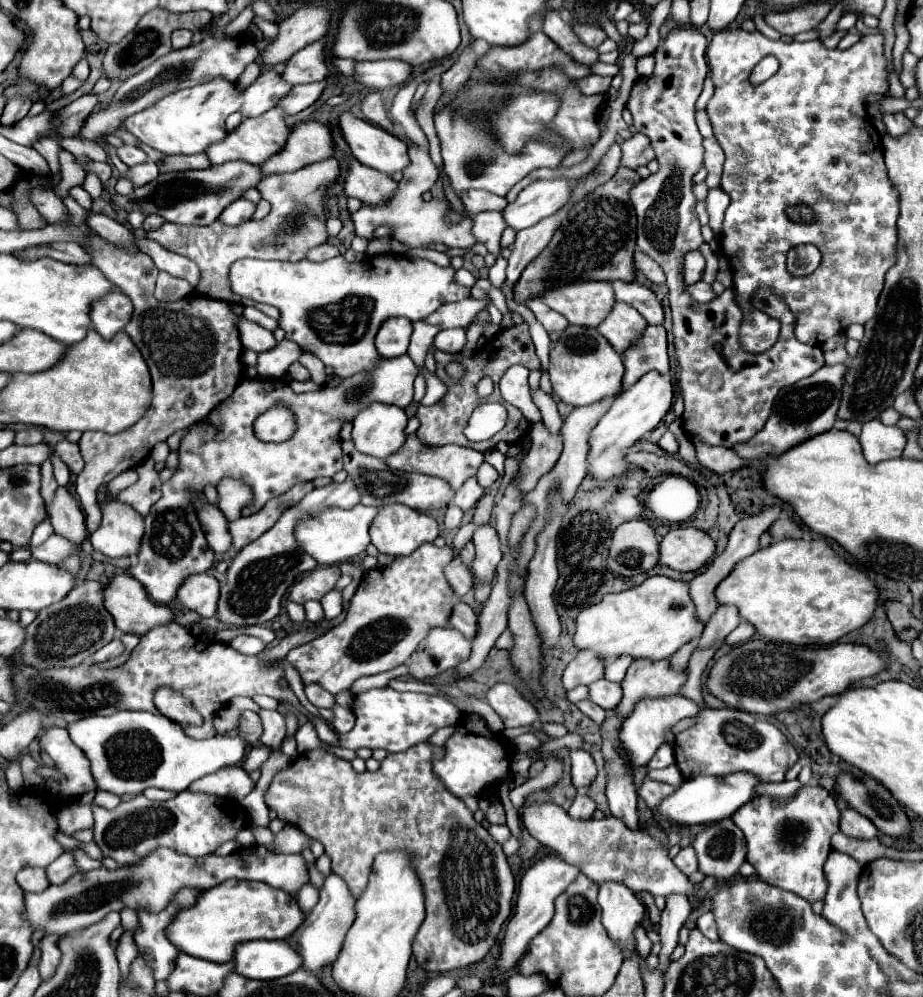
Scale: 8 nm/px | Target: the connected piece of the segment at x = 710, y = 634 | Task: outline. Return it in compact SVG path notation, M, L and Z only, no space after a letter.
M720 605L716 609L716 613L712 615L712 619L708 621L708 625L698 641L698 647L700 649L714 647L718 641L724 641L738 625L740 625L738 609L734 605Z

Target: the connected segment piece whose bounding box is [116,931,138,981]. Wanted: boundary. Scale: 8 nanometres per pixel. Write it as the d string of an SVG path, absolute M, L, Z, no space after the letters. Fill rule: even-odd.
M124 931L122 937L120 937L120 945L116 949L116 957L118 957L120 973L122 973L122 979L124 981L128 981L130 965L132 965L132 961L134 961L136 955L138 955L138 949L136 949L136 943L132 939L132 931Z

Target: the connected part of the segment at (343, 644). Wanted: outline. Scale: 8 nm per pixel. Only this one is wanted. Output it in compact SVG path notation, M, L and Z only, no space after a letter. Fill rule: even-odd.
M424 543L412 555L396 557L388 567L368 571L350 601L346 619L326 635L292 649L286 661L300 673L304 685L318 683L332 695L350 691L352 683L364 675L404 665L432 627L448 625L452 605L458 599L442 571L452 559L452 547Z

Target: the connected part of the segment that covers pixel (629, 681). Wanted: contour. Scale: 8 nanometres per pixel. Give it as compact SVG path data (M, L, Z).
M632 661L628 667L628 673L622 681L624 697L620 705L616 707L616 715L628 717L636 703L644 697L670 697L680 691L680 687L686 683L686 673L674 671L664 661Z

